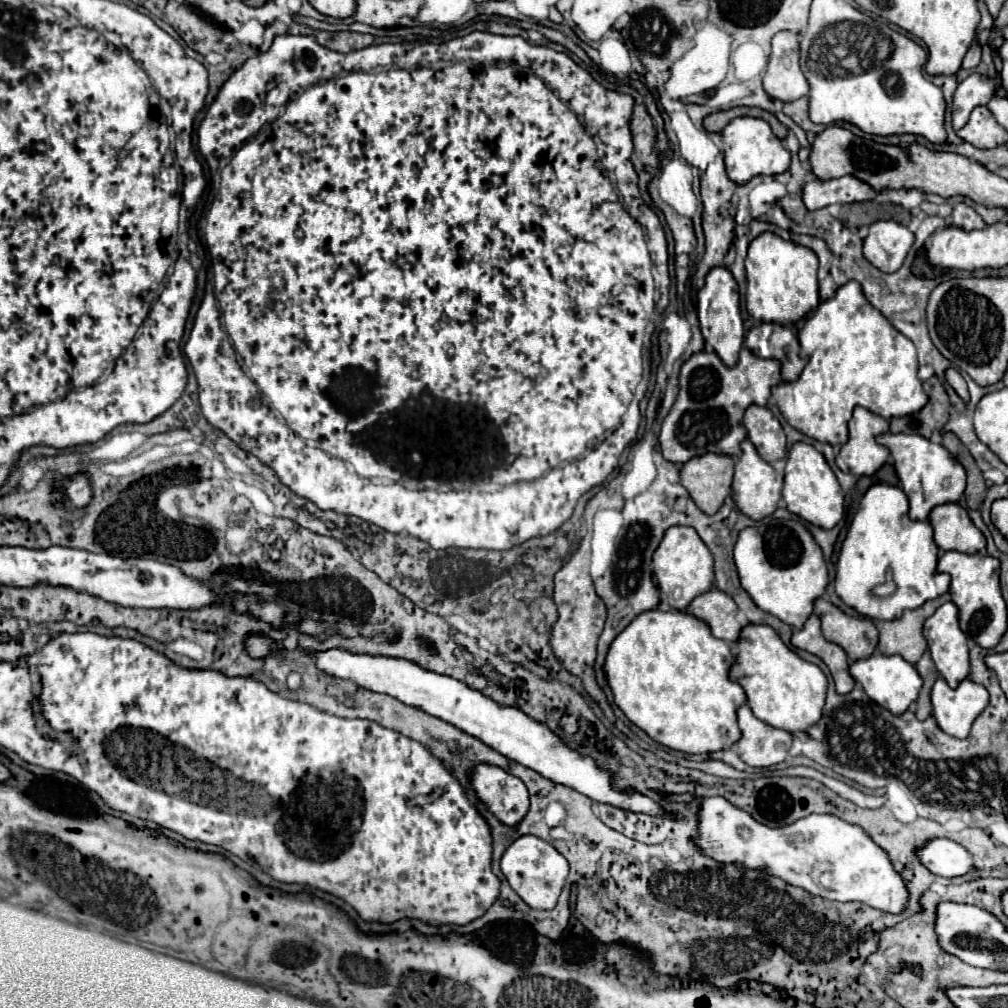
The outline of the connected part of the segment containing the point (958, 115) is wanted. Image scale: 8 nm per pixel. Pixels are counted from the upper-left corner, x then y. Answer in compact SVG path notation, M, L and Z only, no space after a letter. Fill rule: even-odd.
M971 74L963 82L959 82L953 102L951 102L951 122L953 130L959 132L971 116L971 110L977 106L985 106L993 96L993 80L981 74Z

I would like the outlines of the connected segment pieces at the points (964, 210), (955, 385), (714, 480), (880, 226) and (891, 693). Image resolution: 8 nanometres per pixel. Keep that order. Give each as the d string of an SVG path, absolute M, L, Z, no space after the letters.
M957 204L953 208L953 216L951 218L953 218L953 226L965 228L967 232L985 228L985 222L981 220L981 216L971 206L967 206L967 204Z
M949 368L949 370L945 372L945 378L947 378L949 386L959 394L959 398L961 398L963 402L969 402L969 390L967 390L967 382L963 380L963 376L961 376L955 368Z
M707 452L705 456L691 458L681 468L681 484L705 514L715 514L721 508L723 500L731 494L731 480L731 456Z
M879 220L869 226L869 234L863 240L865 258L881 272L897 272L913 244L913 234L907 226L897 222Z
M873 654L865 660L857 660L849 666L851 676L855 678L855 682L861 684L863 692L877 704L881 704L883 708L889 708L889 712L893 712L895 716L901 716L915 700L917 694L921 690L921 676L915 670L913 664L905 662L901 656L883 656L883 654Z

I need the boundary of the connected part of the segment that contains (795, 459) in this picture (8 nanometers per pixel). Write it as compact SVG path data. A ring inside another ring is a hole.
M797 442L791 446L787 456L785 468L785 486L783 486L783 500L791 514L807 520L813 526L831 530L843 516L843 490L825 462L825 458L805 442Z

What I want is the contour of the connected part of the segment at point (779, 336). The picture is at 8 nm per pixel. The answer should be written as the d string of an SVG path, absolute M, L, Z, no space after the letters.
M759 324L749 330L745 344L759 358L779 360L781 378L785 382L797 380L797 376L805 368L805 360L799 356L799 340L787 326Z

